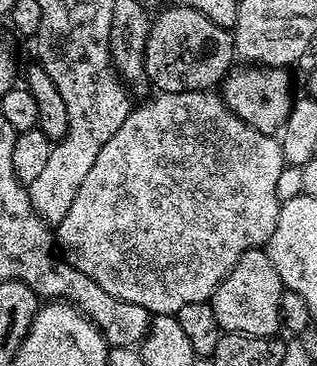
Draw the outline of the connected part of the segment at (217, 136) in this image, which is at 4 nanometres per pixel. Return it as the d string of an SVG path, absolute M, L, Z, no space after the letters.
M156 92L154 96L152 101L147 101L144 105L136 104L125 119L125 123L121 123L117 135L113 135L113 139L109 139L109 143L101 147L101 155L97 155L97 160L93 163L89 175L85 175L85 180L81 182L81 187L77 190L77 196L73 198L73 207L69 207L65 219L61 219L57 227L57 249L62 260L77 267L77 271L81 271L82 274L89 275L89 279L93 279L93 283L109 291L109 295L125 303L137 303L137 307L145 307L152 315L160 313L178 315L181 307L189 303L210 302L221 279L225 279L225 275L233 271L233 267L245 255L245 251L266 246L267 240L273 235L273 227L277 227L277 215L281 204L279 180L283 177L285 162L278 136L262 133L249 127L249 123L240 119L223 102L218 92Z

